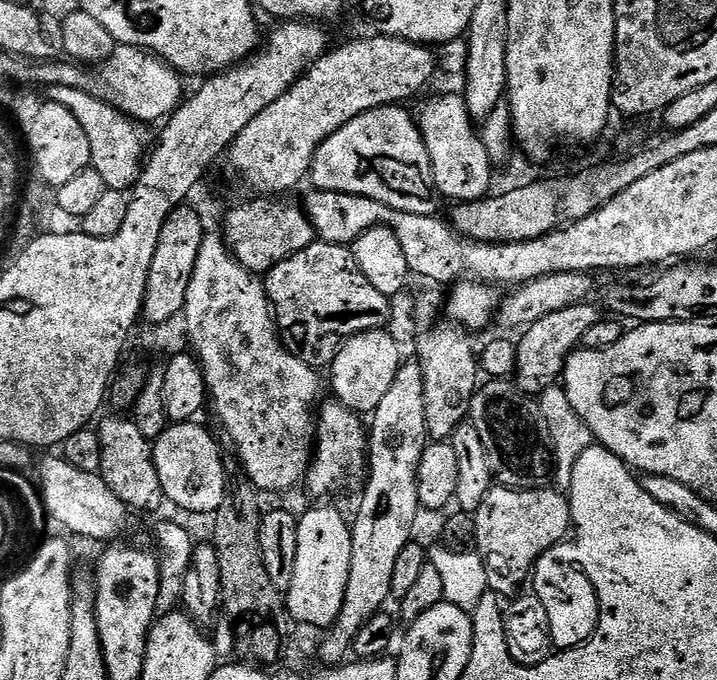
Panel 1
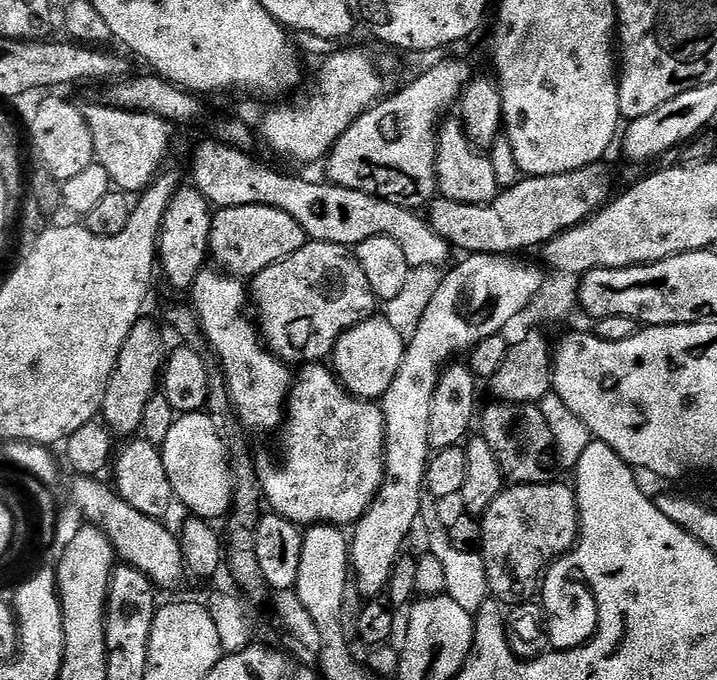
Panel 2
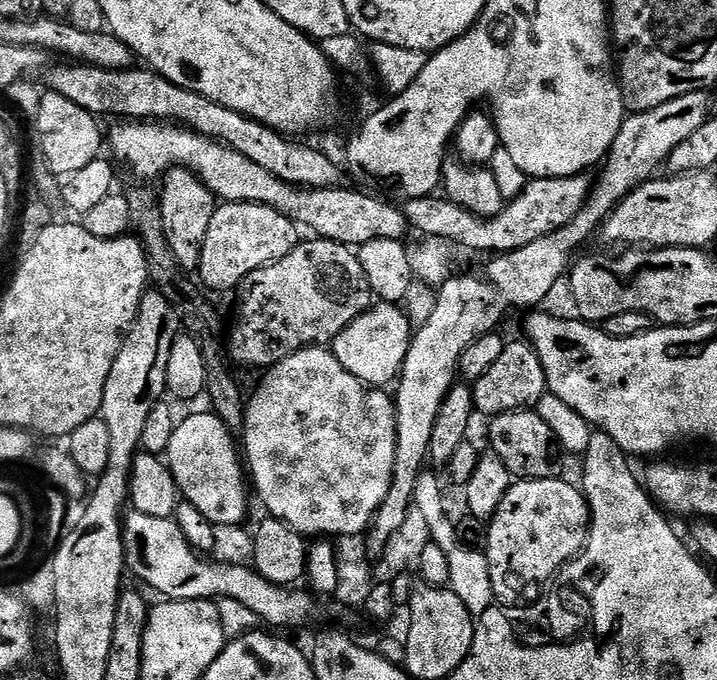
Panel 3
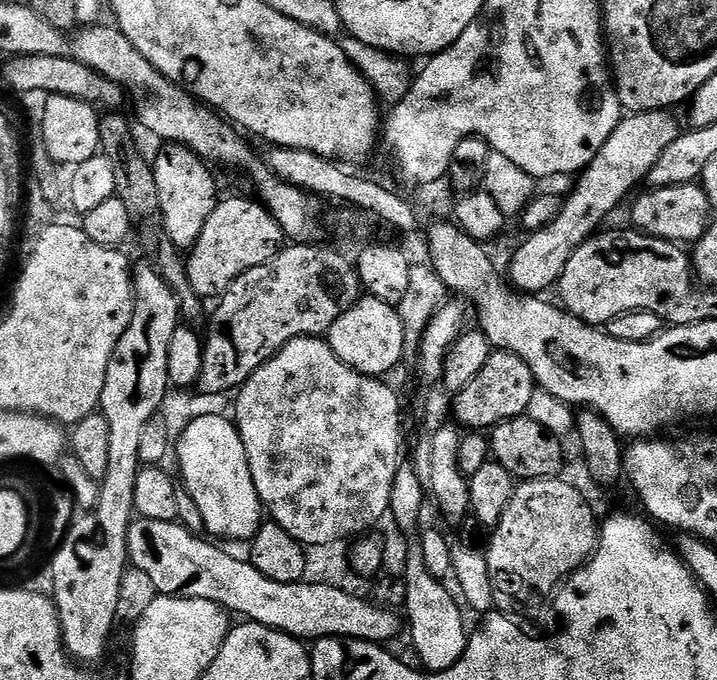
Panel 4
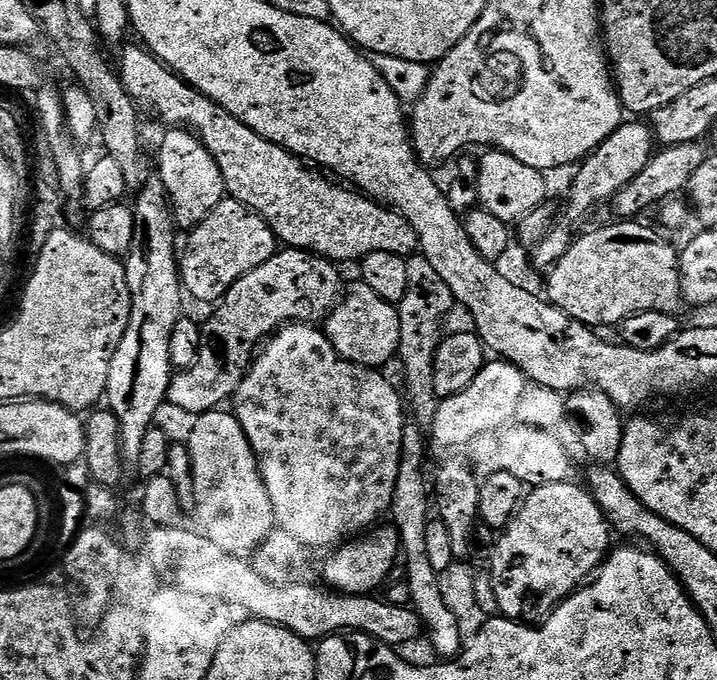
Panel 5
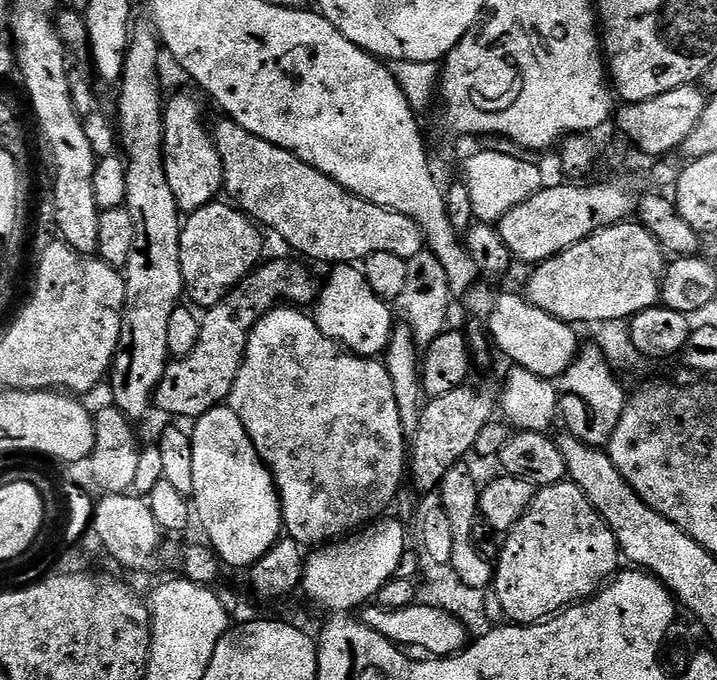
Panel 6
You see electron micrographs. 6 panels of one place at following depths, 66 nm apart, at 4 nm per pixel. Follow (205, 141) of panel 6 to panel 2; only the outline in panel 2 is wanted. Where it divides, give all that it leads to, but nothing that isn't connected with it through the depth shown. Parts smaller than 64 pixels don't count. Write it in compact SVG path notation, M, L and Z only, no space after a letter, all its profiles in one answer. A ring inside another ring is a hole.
M181 186L170 198L166 214L162 218L158 241L158 268L168 279L168 284L178 291L187 293L195 284L200 271L209 263L210 230L214 215L209 197L195 186Z

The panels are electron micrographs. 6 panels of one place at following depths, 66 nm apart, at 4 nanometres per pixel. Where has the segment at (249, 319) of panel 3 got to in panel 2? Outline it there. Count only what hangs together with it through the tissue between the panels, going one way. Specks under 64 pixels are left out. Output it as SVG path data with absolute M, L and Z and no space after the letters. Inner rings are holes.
M317 240L304 244L302 250L290 258L274 262L274 266L266 266L266 270L251 277L250 304L268 351L289 366L327 361L342 333L372 319L378 312L376 295L370 290L370 282L366 282L366 274L362 274L362 266L356 261L353 249Z

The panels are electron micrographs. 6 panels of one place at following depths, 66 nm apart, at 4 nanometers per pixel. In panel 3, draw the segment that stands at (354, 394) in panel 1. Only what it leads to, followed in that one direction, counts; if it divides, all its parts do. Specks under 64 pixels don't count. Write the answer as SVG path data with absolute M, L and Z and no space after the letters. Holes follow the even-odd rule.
M376 302L337 334L330 350L338 358L338 362L342 362L342 366L346 366L350 374L354 374L354 378L369 386L388 386L384 384L391 385L399 377L400 368L406 362L408 348L412 345L413 335L414 328L405 316L403 307Z

